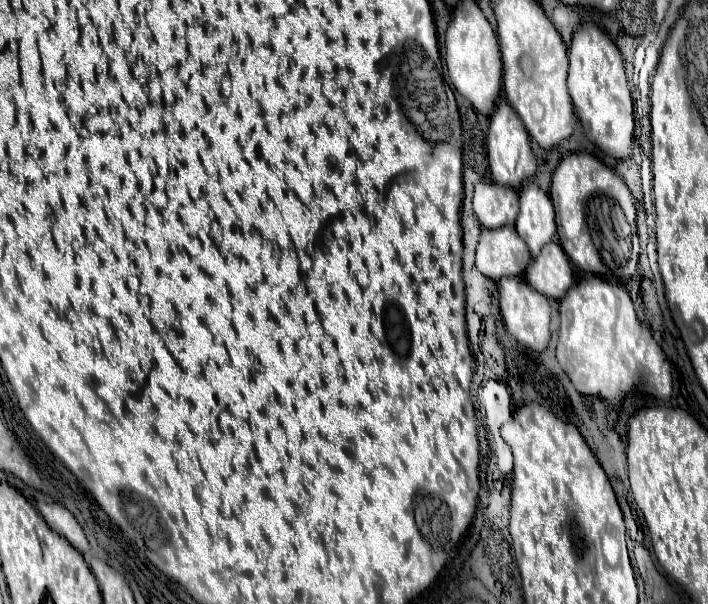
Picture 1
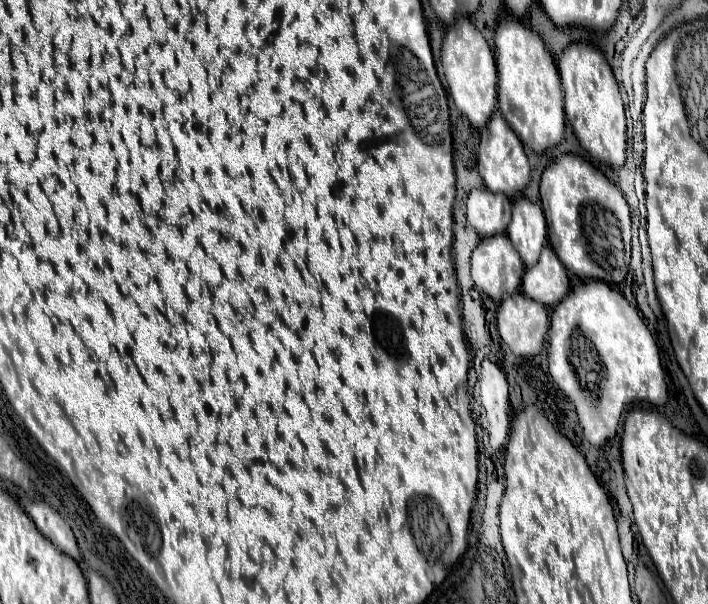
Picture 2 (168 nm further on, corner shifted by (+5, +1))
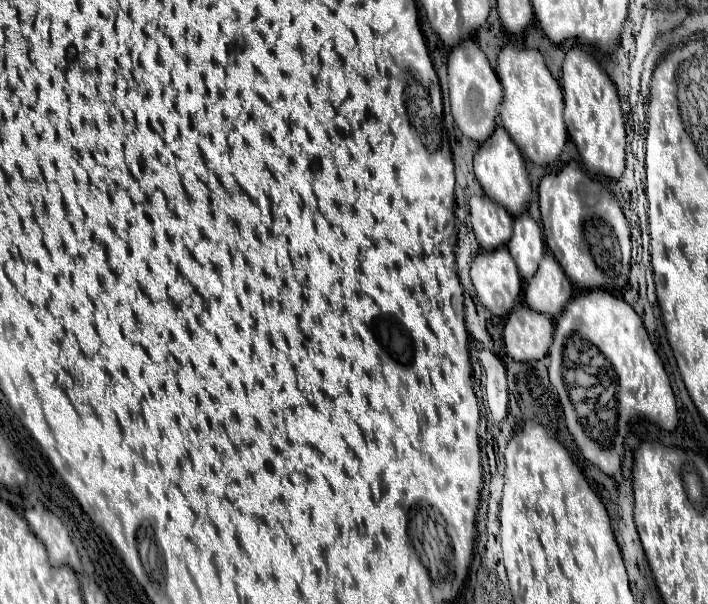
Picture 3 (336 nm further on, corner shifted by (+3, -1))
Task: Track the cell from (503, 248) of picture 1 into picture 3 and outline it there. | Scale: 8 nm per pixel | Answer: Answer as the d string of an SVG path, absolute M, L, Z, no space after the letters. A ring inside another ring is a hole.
M506 247L478 253L470 279L480 303L496 317L506 317L522 291L520 273Z

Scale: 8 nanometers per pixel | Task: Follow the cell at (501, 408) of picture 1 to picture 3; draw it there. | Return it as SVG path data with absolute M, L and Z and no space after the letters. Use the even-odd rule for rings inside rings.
M480 351L480 363L486 371L486 403L494 423L500 423L508 413L506 369L500 359L490 351Z

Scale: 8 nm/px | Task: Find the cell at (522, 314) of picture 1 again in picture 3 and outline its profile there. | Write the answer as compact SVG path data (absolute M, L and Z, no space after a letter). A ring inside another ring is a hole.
M516 305L506 317L504 345L514 361L526 363L542 359L552 345L552 335L552 319L530 307Z

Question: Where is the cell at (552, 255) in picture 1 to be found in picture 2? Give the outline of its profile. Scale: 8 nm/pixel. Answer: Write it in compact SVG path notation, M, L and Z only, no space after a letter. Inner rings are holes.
M546 245L540 253L540 259L534 267L526 269L522 279L522 293L542 305L556 305L568 293L570 279L566 267L558 255L554 255L552 247Z

